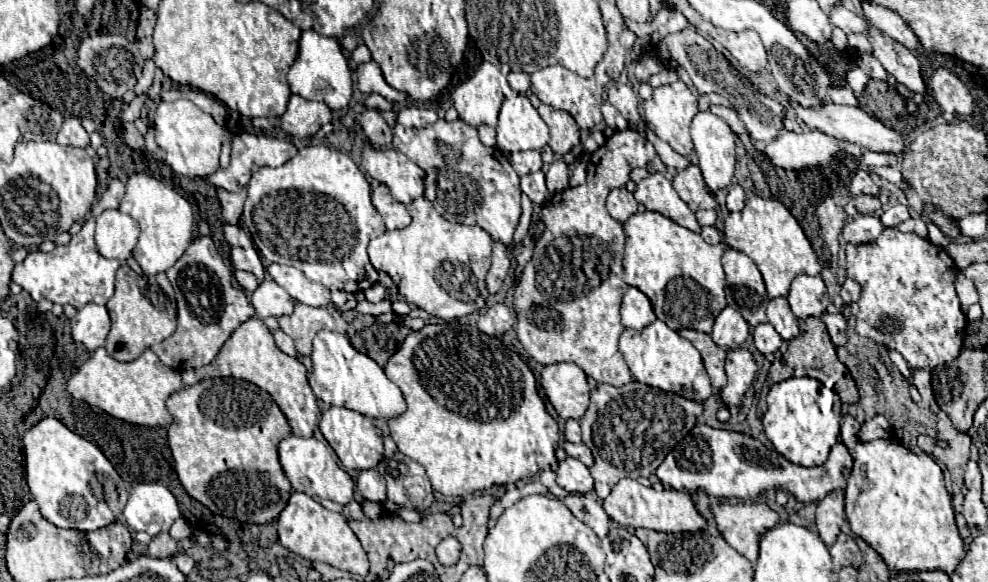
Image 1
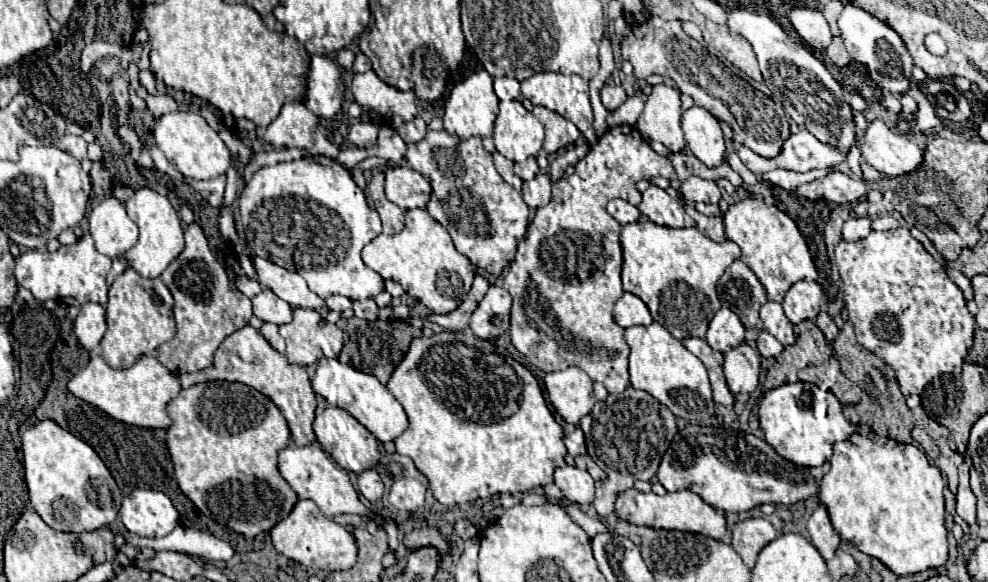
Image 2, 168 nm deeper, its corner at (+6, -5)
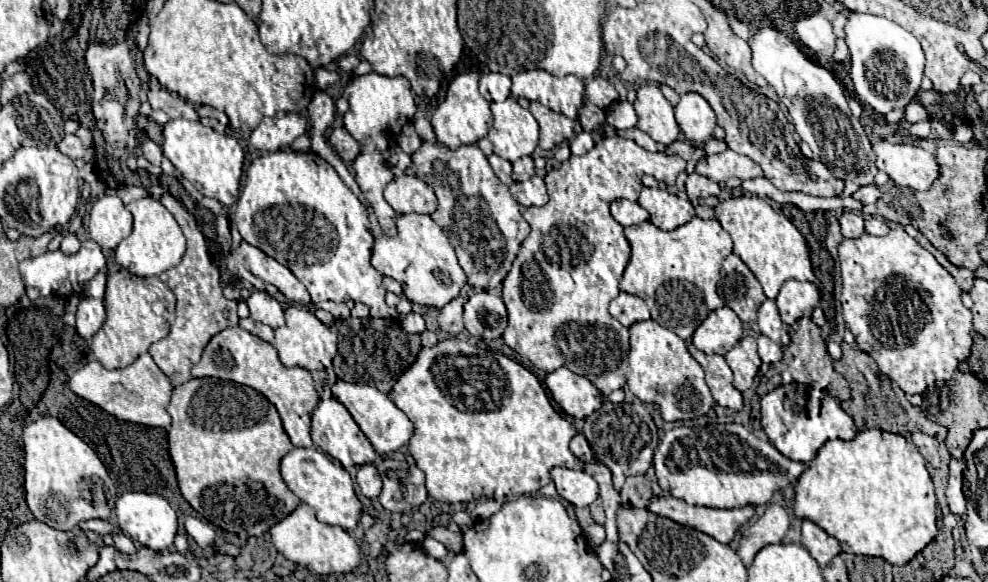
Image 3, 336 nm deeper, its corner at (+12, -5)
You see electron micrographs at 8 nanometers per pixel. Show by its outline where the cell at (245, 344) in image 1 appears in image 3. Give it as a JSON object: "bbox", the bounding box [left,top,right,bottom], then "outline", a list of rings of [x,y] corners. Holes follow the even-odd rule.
{"bbox":[192,326,318,448],"outline":[[[240,326],[226,328],[218,334],[214,334],[204,348],[202,360],[192,368],[194,378],[204,378],[204,376],[214,376],[222,380],[232,380],[238,384],[246,384],[254,388],[256,392],[262,392],[278,410],[284,430],[290,436],[294,446],[308,448],[312,446],[310,440],[310,416],[318,404],[318,392],[314,388],[312,376],[304,368],[286,368],[278,360],[278,352],[272,344],[264,342],[262,338],[256,338],[254,334],[248,334]]]}

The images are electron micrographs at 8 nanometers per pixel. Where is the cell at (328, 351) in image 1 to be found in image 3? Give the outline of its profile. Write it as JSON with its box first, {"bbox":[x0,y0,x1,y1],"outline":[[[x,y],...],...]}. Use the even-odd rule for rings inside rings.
{"bbox":[332,380,414,456],"outline":[[[338,380],[332,386],[332,394],[348,408],[348,412],[352,414],[352,418],[356,420],[356,424],[360,426],[360,430],[366,434],[366,438],[370,440],[370,444],[374,446],[374,450],[380,456],[398,452],[402,446],[408,446],[408,442],[412,438],[412,430],[414,430],[410,418],[386,394],[382,394],[378,388]]]}

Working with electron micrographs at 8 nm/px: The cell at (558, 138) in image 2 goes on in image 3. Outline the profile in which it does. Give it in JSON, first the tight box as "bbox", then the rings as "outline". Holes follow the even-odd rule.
{"bbox":[530,102,574,150],"outline":[[[530,102],[530,112],[540,124],[540,148],[552,150],[564,140],[574,138],[574,120],[564,114],[556,114],[540,102]]]}

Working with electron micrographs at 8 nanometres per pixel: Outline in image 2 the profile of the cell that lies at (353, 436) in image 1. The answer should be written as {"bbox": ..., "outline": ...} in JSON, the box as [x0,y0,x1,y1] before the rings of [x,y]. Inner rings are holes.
{"bbox":[314,406,380,472],"outline":[[[328,406],[326,410],[322,410],[320,414],[316,414],[314,420],[314,434],[318,438],[318,442],[322,444],[322,448],[336,460],[336,464],[340,464],[346,472],[364,472],[370,470],[378,464],[380,460],[380,452],[378,452],[378,440],[372,432],[368,432],[356,418],[352,418],[346,410],[342,408],[334,408]]]}

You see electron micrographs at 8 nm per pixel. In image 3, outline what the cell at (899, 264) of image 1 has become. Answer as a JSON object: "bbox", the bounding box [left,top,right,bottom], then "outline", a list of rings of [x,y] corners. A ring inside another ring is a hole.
{"bbox":[838,226,972,396],"outline":[[[902,226],[880,238],[864,234],[856,240],[844,240],[838,246],[838,254],[842,266],[842,312],[846,326],[856,336],[858,346],[874,358],[880,372],[896,382],[906,396],[924,394],[936,382],[952,380],[958,364],[970,356],[972,312],[962,304],[962,290],[950,272],[910,238]]]}

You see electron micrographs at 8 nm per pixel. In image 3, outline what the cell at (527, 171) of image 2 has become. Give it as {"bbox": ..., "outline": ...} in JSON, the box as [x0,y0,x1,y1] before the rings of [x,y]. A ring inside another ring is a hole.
{"bbox":[512,156,536,182],"outline":[[[524,156],[512,164],[512,178],[516,182],[529,180],[536,174],[534,161],[530,156]]]}

